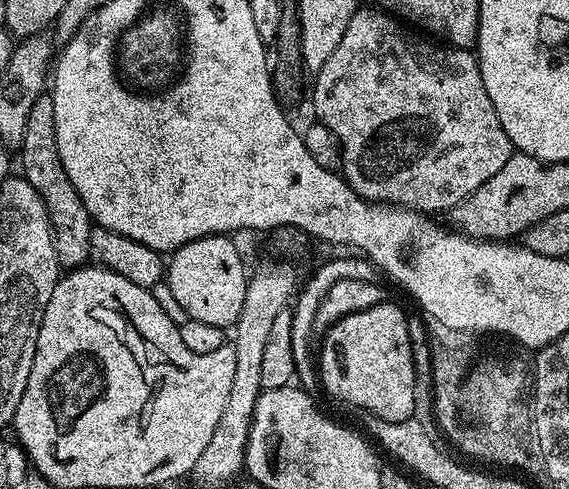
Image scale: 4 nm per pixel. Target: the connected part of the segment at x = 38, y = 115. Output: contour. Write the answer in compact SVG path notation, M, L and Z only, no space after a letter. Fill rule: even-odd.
M49 94L41 95L33 102L33 110L25 125L25 138L17 150L17 160L23 163L21 175L29 181L33 190L41 194L45 202L45 210L51 223L53 250L57 254L60 269L81 268L88 263L89 234L93 227L90 214L85 210L85 202L81 202L81 194L73 190L73 182L69 182L69 174L65 174L65 166L61 166L61 154L57 154L57 122L53 118L53 98Z

